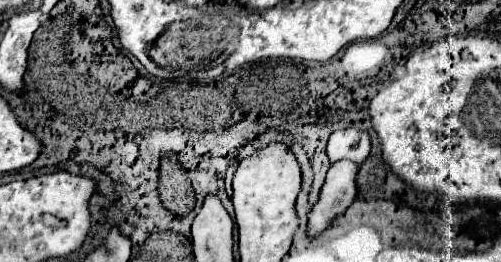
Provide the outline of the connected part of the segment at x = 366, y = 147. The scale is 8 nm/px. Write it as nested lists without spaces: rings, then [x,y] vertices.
[[[340,129],[330,135],[326,145],[326,155],[330,163],[336,161],[354,161],[358,167],[370,155],[370,137],[358,129]]]

